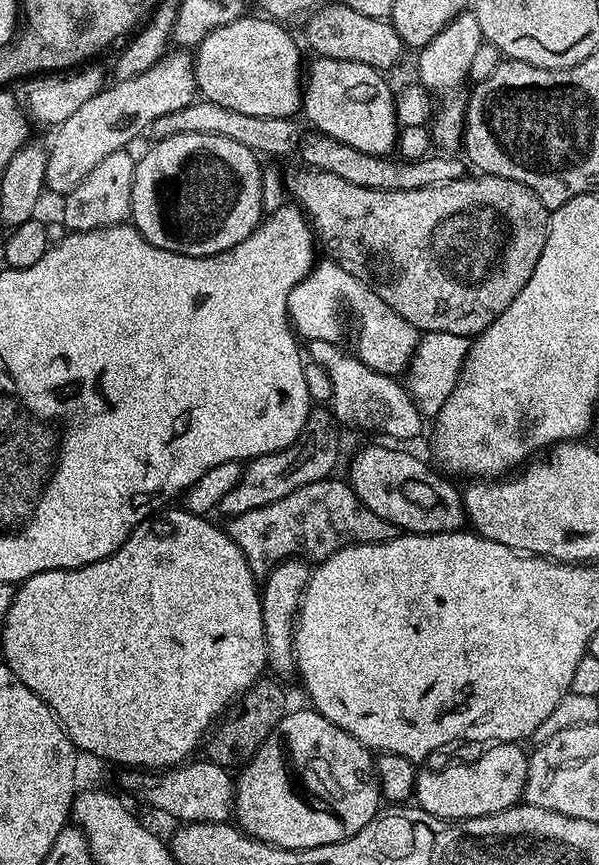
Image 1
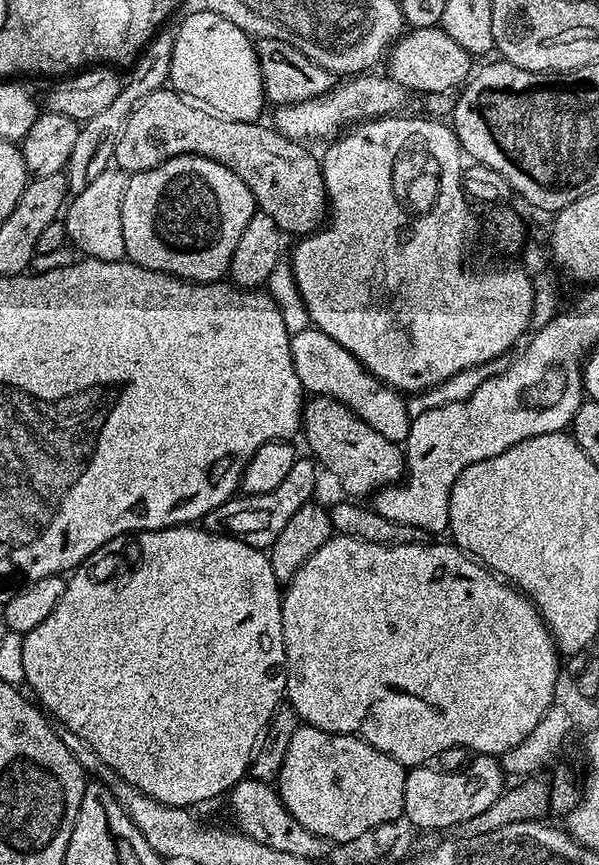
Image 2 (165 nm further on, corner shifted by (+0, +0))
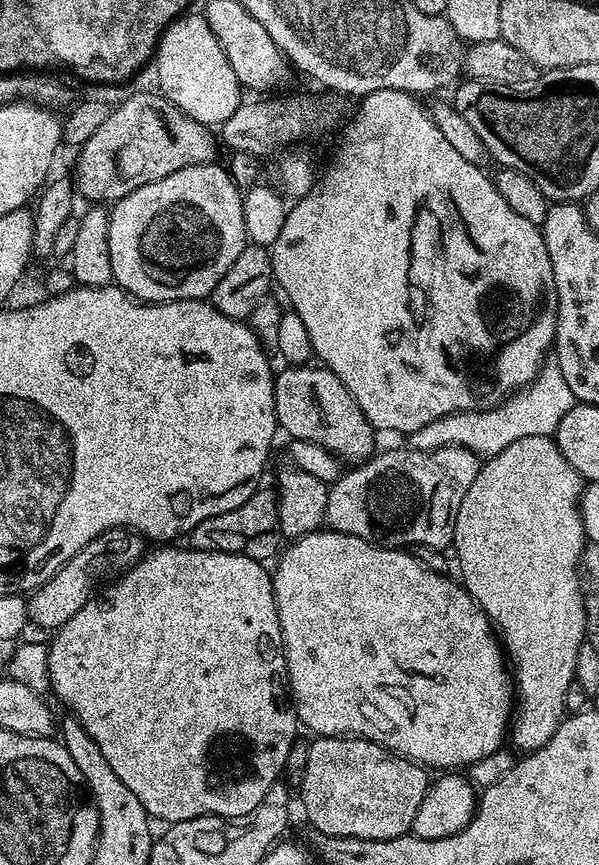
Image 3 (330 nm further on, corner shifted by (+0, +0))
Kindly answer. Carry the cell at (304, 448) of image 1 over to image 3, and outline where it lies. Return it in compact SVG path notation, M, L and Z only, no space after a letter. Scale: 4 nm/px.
M257 490L250 498L246 498L246 502L242 502L242 506L226 510L226 514L218 514L214 518L198 522L198 526L194 526L194 530L187 533L187 543L199 552L233 552L261 562L268 562L268 559L271 561L282 548L278 496L275 491L264 491Z

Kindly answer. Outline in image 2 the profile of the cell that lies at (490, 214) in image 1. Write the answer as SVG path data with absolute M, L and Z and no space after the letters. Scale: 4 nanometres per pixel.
M165 86L146 94L142 102L130 114L126 126L122 130L122 138L118 138L118 146L114 157L115 167L126 173L145 172L157 168L175 156L205 156L238 174L242 182L250 190L256 200L259 211L270 214L279 226L281 233L299 238L316 231L325 223L328 214L328 191L324 185L324 169L321 161L311 152L311 147L301 141L286 138L275 127L264 122L251 120L231 120L225 116L217 116L215 112L180 95L171 87Z

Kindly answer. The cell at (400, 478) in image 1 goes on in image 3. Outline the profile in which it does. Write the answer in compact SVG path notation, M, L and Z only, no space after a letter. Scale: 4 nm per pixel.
M288 366L283 369L285 372L277 371L275 373L274 406L276 407L277 425L283 431L285 428L292 440L314 442L327 452L339 456L341 461L348 463L349 460L349 465L355 466L369 459L377 451L378 445L376 445L377 433L366 418L366 414L362 414L358 402L350 394L350 390L346 390L344 383L332 371L323 366L312 367Z

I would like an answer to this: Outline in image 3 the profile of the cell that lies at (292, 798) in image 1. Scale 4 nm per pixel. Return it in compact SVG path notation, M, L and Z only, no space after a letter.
M322 736L313 739L313 744L308 748L308 757L304 760L304 777L300 780L300 800L304 803L304 812L308 815L308 820L313 825L315 831L327 836L349 836L350 838L398 838L409 835L412 831L414 814L418 814L418 806L422 806L422 798L426 794L430 783L430 776L421 765L407 760L404 756L398 756L395 752L389 752L381 744L375 744L373 740L363 738L345 738L343 736Z

